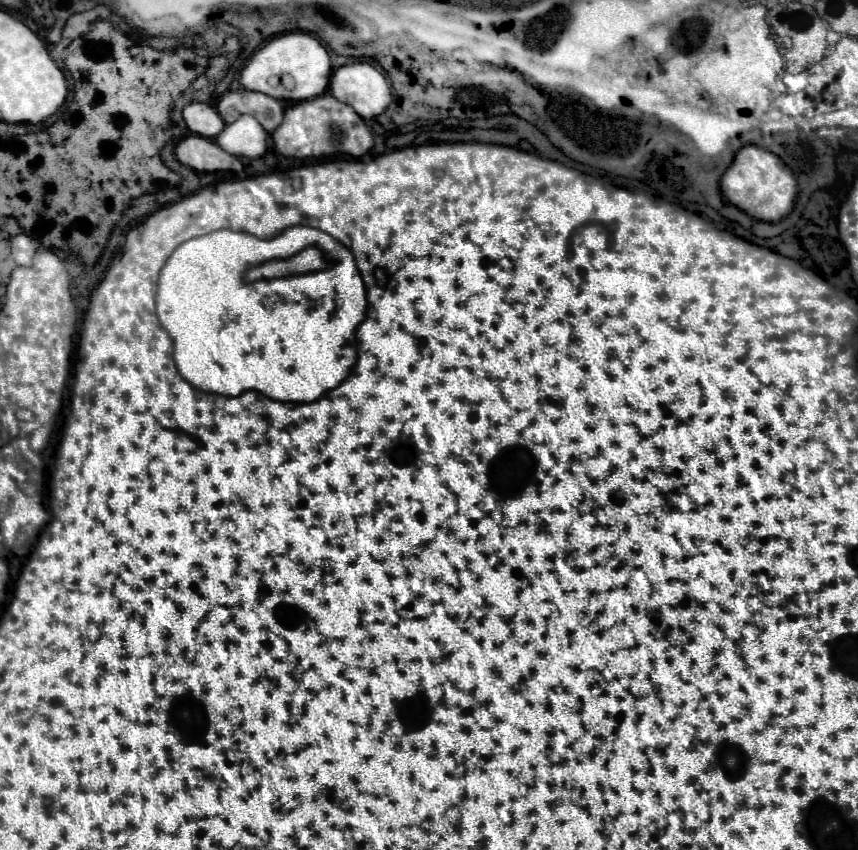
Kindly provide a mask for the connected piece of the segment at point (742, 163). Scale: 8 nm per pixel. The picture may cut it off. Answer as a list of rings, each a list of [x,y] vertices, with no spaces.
[[[748,144],[740,148],[732,166],[724,172],[720,180],[720,190],[730,204],[738,206],[748,216],[764,222],[778,222],[790,214],[798,186],[792,170],[776,154],[754,144]]]

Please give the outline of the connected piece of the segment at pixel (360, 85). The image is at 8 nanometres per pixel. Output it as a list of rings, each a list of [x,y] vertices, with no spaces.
[[[368,62],[336,68],[330,80],[330,92],[334,98],[350,104],[364,120],[382,114],[392,102],[388,80]]]

